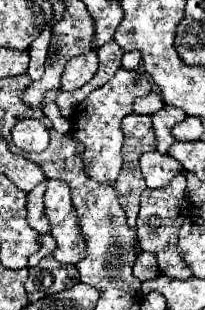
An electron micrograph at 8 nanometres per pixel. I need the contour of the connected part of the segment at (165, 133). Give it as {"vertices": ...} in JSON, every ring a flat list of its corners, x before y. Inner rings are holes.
{"vertices":[[170,105,162,107,156,115,152,115,152,129,156,133,156,151,168,153,168,147,176,141,172,135,172,127,184,117,186,117,184,111]]}

